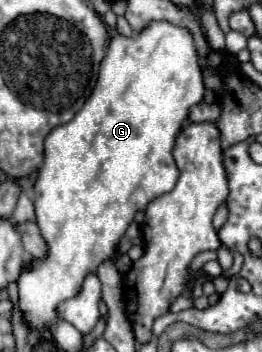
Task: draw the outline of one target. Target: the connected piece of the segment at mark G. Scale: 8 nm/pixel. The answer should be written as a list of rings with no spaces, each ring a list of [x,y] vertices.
[[[154,21],[134,37],[112,37],[108,53],[100,63],[98,83],[92,95],[72,121],[54,127],[44,141],[44,165],[34,183],[34,211],[36,225],[48,245],[48,257],[44,257],[44,261],[30,257],[20,271],[18,305],[24,309],[28,325],[36,325],[36,329],[48,325],[48,329],[52,329],[52,325],[58,323],[58,305],[76,297],[82,291],[86,275],[96,273],[108,257],[116,261],[120,273],[126,273],[132,267],[128,255],[116,253],[116,245],[120,245],[120,237],[124,237],[138,209],[146,209],[152,199],[174,189],[178,167],[172,159],[172,147],[188,117],[188,109],[198,105],[202,97],[202,69],[188,29],[166,21]]]

